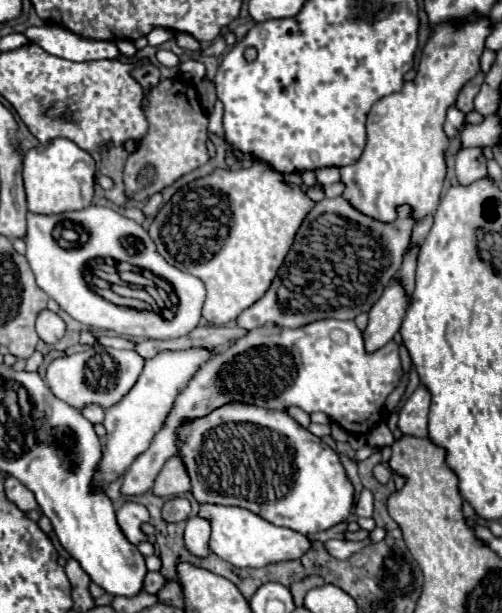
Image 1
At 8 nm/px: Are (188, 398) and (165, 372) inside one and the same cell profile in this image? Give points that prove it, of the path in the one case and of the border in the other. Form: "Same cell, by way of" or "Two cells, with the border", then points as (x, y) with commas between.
Two cells, with the border (161, 427), (164, 425), (164, 420), (170, 413), (179, 391), (187, 385), (192, 376), (199, 370), (199, 367), (208, 361)

